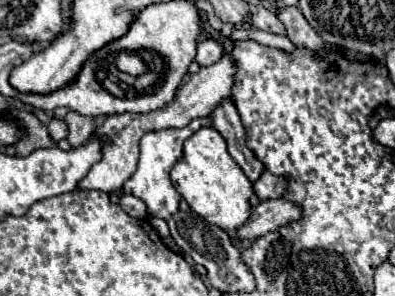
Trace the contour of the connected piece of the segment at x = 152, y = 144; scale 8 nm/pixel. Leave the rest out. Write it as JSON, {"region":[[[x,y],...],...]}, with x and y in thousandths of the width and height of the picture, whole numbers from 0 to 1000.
{"region":[[[534,395],[489,402],[473,429],[458,429],[458,436],[377,443],[377,449],[367,449],[357,463],[357,537],[352,537],[352,557],[347,557],[347,578],[337,584],[337,598],[311,625],[311,645],[362,672],[367,693],[372,693],[372,713],[382,726],[423,747],[433,726],[448,720],[458,666],[453,666],[453,652],[443,645],[443,632],[438,632],[438,618],[428,605],[428,578],[463,530],[463,483],[468,483],[468,470],[478,470],[509,429],[534,429]]]}

